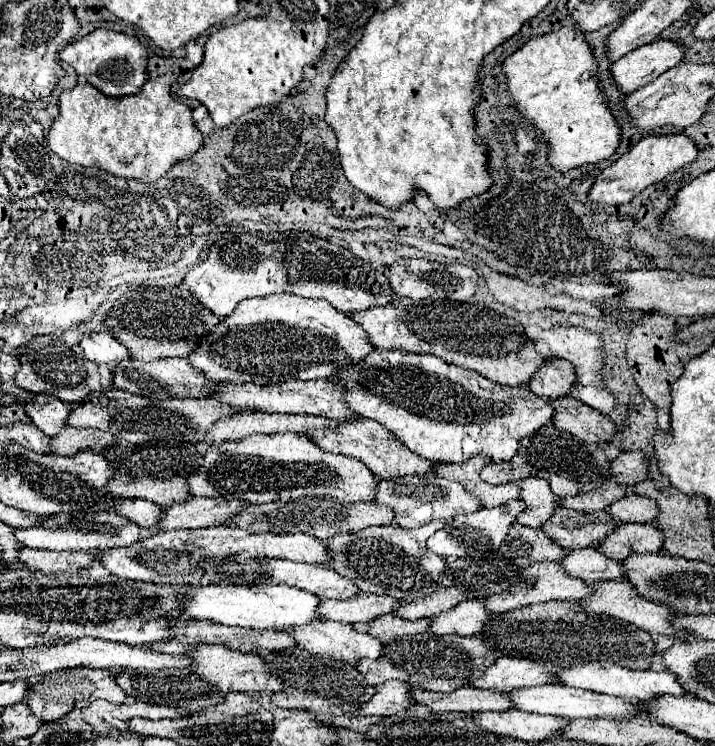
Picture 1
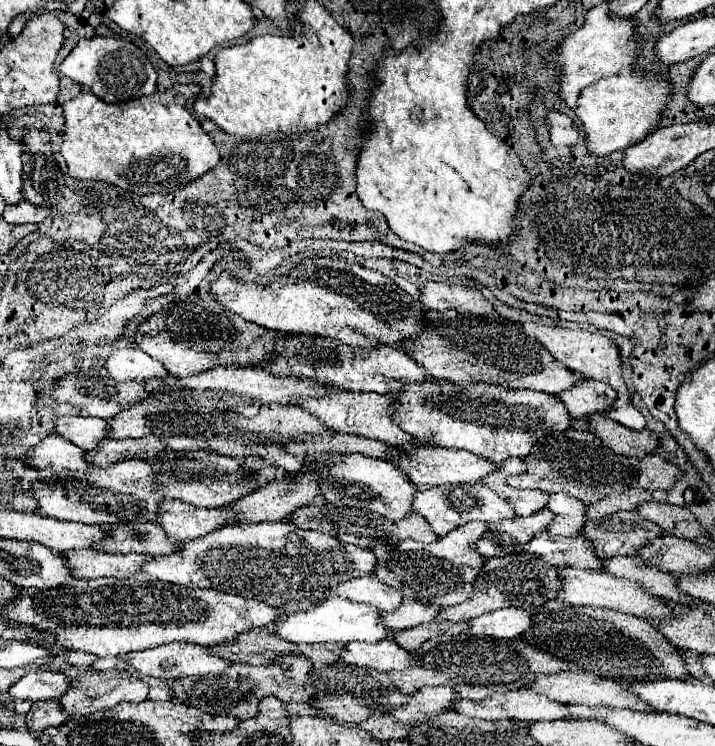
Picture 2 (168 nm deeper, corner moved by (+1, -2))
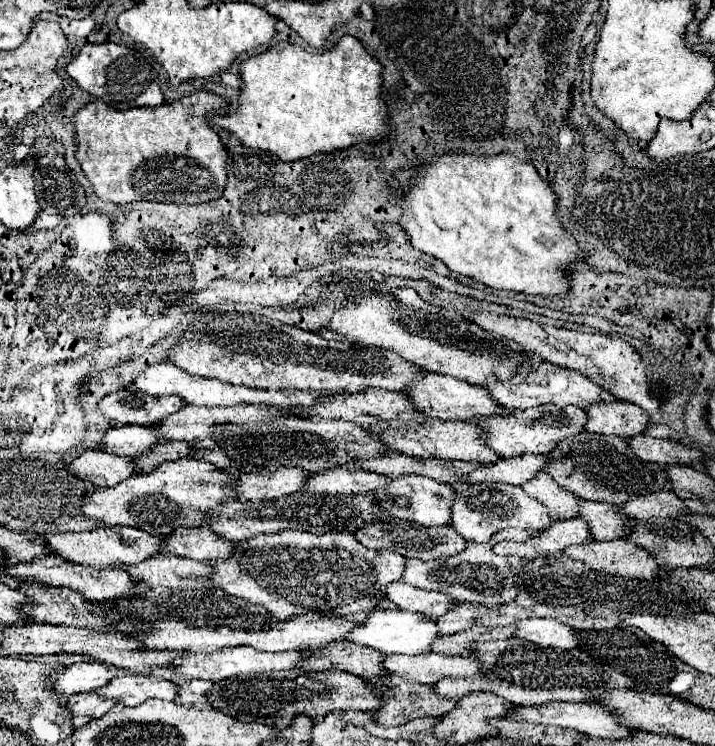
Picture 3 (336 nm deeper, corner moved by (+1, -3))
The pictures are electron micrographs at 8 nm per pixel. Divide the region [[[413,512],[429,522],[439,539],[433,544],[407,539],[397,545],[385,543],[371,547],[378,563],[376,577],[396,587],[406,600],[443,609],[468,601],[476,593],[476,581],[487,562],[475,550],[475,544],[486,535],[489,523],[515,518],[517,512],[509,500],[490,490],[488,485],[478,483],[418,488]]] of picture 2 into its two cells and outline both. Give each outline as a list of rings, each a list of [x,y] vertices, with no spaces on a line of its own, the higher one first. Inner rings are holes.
[[[478,483],[418,488],[413,512],[424,517],[439,537],[475,521],[494,524],[517,517],[517,512],[513,510],[509,500],[490,490],[488,485]]]
[[[475,521],[464,525],[463,528],[439,537],[437,542],[433,544],[422,544],[415,540],[404,540],[397,545],[378,544],[371,547],[375,551],[376,561],[378,565],[375,569],[375,575],[382,582],[389,586],[396,587],[406,596],[406,600],[425,603],[435,607],[443,607],[443,609],[459,605],[471,599],[476,593],[476,581],[479,579],[480,573],[483,571],[484,564],[487,559],[484,555],[479,554],[475,550],[475,544],[486,535],[489,530],[489,523]]]

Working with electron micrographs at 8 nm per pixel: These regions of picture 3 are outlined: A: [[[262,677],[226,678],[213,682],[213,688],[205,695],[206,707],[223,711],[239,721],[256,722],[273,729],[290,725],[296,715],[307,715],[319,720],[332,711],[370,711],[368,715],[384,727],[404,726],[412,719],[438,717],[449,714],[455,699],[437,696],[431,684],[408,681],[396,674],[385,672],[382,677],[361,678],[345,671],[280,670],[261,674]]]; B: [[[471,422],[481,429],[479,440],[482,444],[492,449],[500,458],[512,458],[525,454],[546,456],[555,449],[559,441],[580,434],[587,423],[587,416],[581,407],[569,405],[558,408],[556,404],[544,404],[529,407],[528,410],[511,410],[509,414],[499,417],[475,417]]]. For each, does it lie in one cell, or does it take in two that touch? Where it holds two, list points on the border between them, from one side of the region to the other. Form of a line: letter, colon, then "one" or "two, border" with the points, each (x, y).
A: two, border (363, 678), (362, 681), (366, 686), (382, 701), (382, 704), (377, 709), (370, 711)
B: one

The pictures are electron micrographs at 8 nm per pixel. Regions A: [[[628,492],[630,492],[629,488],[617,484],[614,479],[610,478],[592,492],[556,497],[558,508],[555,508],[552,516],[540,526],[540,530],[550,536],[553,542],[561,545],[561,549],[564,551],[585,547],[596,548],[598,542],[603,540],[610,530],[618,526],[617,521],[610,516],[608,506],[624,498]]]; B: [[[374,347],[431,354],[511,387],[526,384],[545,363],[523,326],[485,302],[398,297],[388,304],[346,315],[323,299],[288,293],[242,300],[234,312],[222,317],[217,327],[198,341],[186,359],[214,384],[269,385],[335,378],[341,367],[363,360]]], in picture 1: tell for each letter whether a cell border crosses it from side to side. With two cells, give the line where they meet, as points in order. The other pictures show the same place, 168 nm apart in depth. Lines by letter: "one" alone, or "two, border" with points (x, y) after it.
A: two, border (558, 507), (577, 509), (579, 511), (606, 510)
B: two, border (347, 317), (352, 319), (374, 346)

